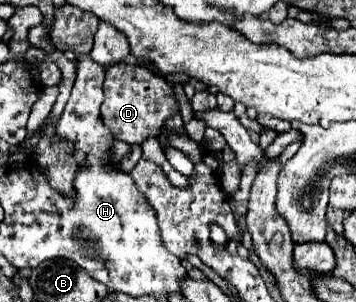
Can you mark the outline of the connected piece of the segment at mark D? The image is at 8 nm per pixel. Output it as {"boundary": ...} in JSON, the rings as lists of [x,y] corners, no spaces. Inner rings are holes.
{"boundary":[[[115,63],[105,69],[105,101],[101,105],[101,117],[113,131],[115,139],[125,143],[141,143],[151,135],[161,135],[165,119],[177,113],[177,101],[173,97],[173,85],[163,77],[153,75],[145,67]]]}

